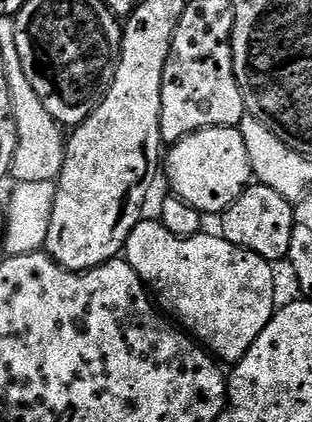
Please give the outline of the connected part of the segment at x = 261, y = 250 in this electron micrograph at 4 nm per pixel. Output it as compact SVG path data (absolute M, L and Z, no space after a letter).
M260 183L250 184L249 188L231 203L221 214L223 221L223 237L232 245L251 251L270 263L284 262L289 256L291 247L291 231L293 230L294 206L279 191L271 191L271 187Z

